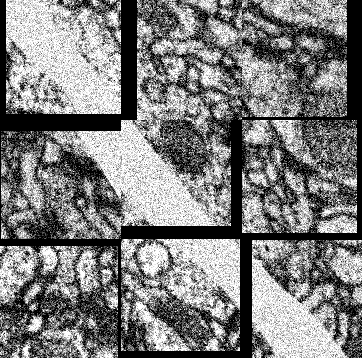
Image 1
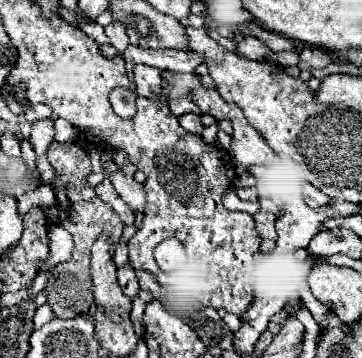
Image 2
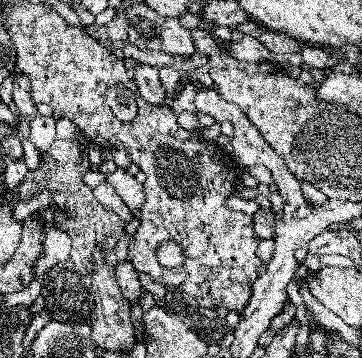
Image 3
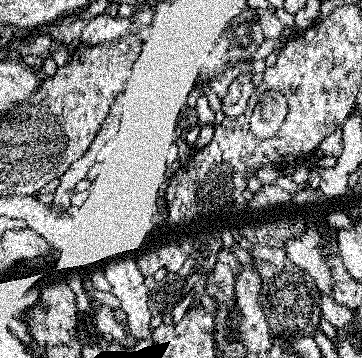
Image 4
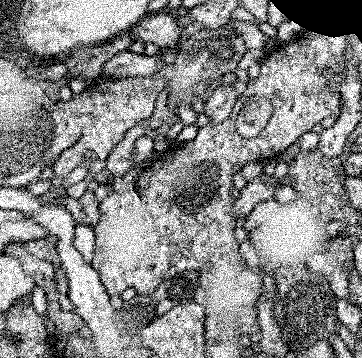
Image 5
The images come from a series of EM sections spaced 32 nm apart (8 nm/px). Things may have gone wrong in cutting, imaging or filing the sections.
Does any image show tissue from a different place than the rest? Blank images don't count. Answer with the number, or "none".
none

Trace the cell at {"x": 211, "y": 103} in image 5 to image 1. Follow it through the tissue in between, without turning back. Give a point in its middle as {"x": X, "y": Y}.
{"x": 175, "y": 66}

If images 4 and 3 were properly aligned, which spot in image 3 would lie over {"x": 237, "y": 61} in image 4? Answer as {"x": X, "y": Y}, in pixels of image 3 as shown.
{"x": 153, "y": 57}

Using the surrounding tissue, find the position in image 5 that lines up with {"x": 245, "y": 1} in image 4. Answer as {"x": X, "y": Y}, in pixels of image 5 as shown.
{"x": 228, "y": 14}

